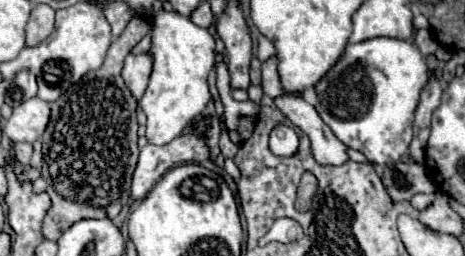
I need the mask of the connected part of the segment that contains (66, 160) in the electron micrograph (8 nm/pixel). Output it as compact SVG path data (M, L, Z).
M144 16L130 20L126 30L110 44L104 64L98 70L86 74L74 86L70 86L70 90L66 90L52 104L52 118L42 136L42 154L44 154L42 176L48 182L46 192L52 198L52 208L46 214L44 226L42 226L42 232L48 240L58 240L64 230L68 230L74 222L78 222L82 218L114 220L130 200L132 174L134 174L134 168L138 162L138 122L136 122L136 106L138 104L132 98L130 90L124 86L120 70L122 70L122 62L124 62L126 54L132 50L134 44L140 42L140 38L144 34L148 34L148 30L150 30L150 24Z

